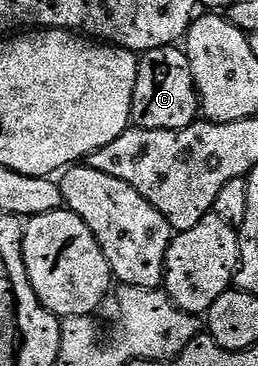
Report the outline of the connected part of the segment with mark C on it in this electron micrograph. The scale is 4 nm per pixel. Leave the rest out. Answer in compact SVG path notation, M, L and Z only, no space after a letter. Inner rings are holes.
M165 46L147 50L139 57L130 117L139 130L183 130L199 121L198 89L185 49Z

